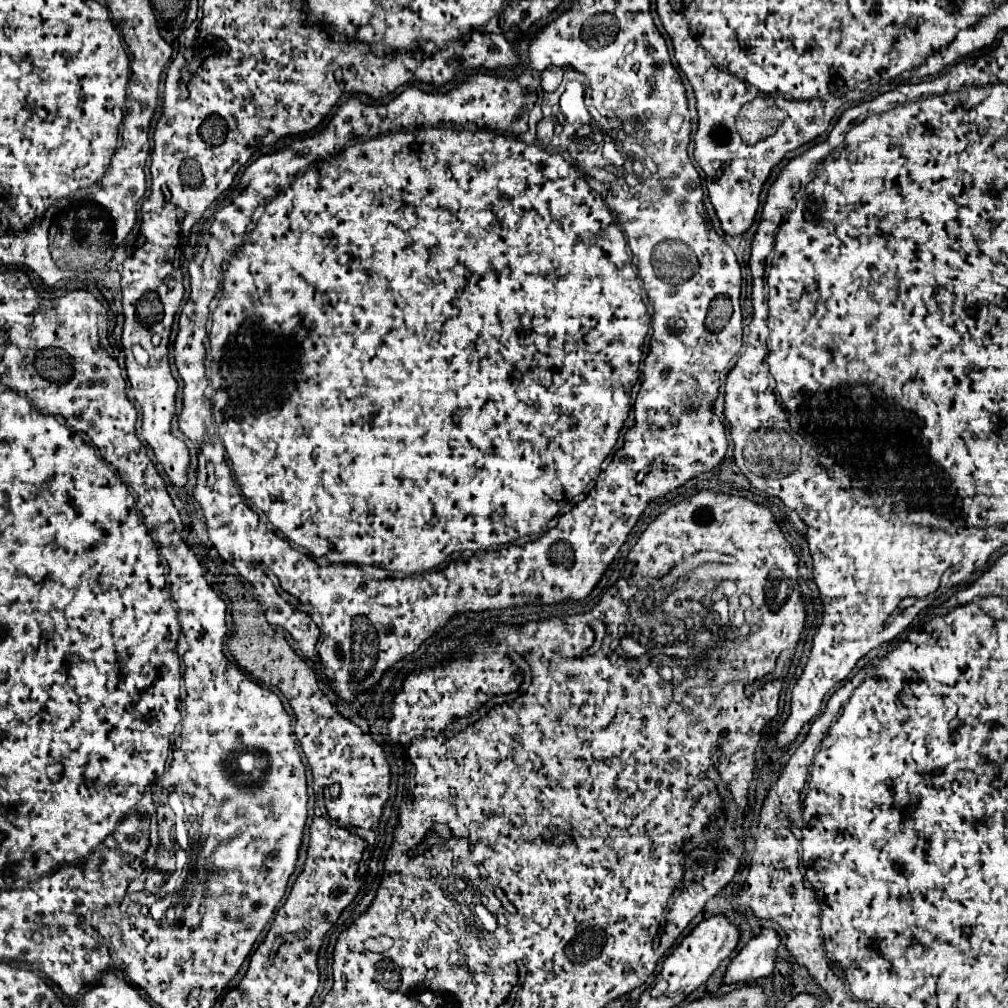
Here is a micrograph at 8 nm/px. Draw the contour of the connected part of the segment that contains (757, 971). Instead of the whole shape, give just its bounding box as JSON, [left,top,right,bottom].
[723,930,779,984]

